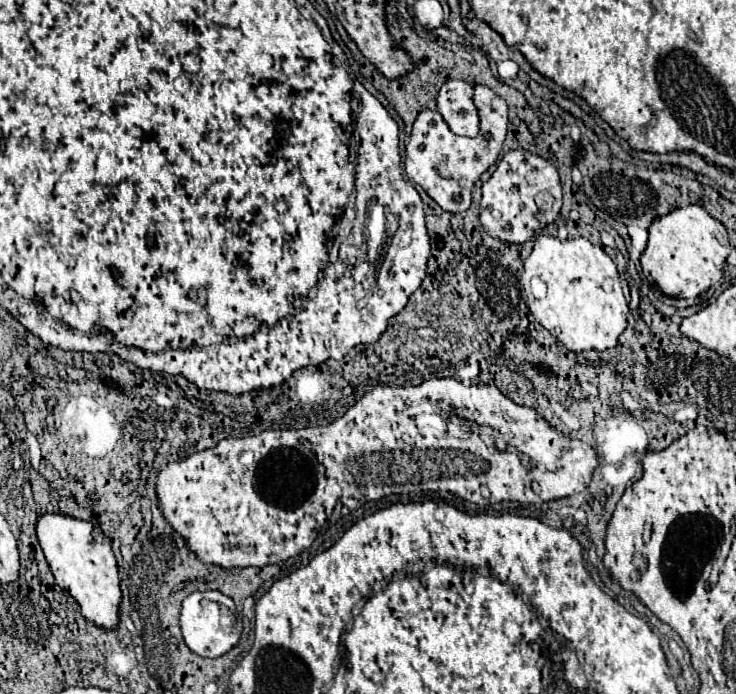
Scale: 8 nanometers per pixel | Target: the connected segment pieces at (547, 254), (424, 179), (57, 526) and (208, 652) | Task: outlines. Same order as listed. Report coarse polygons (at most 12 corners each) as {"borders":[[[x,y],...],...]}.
{"borders":[[[537,236],[519,280],[567,350],[627,326],[613,260],[585,238]],[[474,86],[475,138],[437,111],[415,120],[407,178],[443,210],[469,208],[479,176],[497,162],[507,104]],[[45,514],[37,538],[85,620],[119,624],[121,586],[101,528]],[[219,590],[183,600],[181,630],[195,654],[219,658],[243,622]]]}

